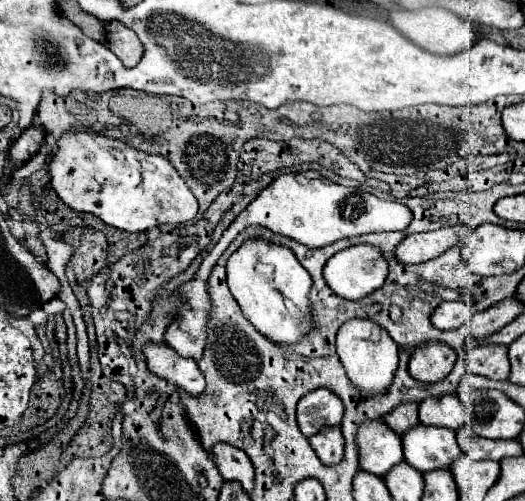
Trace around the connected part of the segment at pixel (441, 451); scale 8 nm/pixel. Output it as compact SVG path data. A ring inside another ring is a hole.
M414 426L402 434L404 460L420 472L448 468L458 456L456 432L442 426Z

